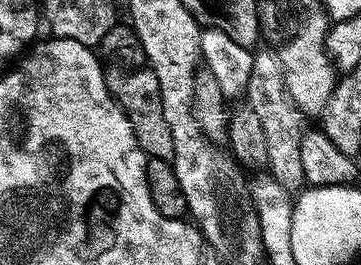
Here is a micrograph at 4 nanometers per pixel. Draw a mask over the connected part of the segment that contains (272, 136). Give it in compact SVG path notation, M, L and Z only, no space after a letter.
M261 51L253 52L251 78L247 78L243 100L251 110L255 110L255 115L259 117L259 123L263 125L263 135L267 137L268 175L291 194L297 194L306 187L303 162L299 151L303 135L303 127L301 128L303 117L291 98L289 87L285 81L285 71L276 52Z

